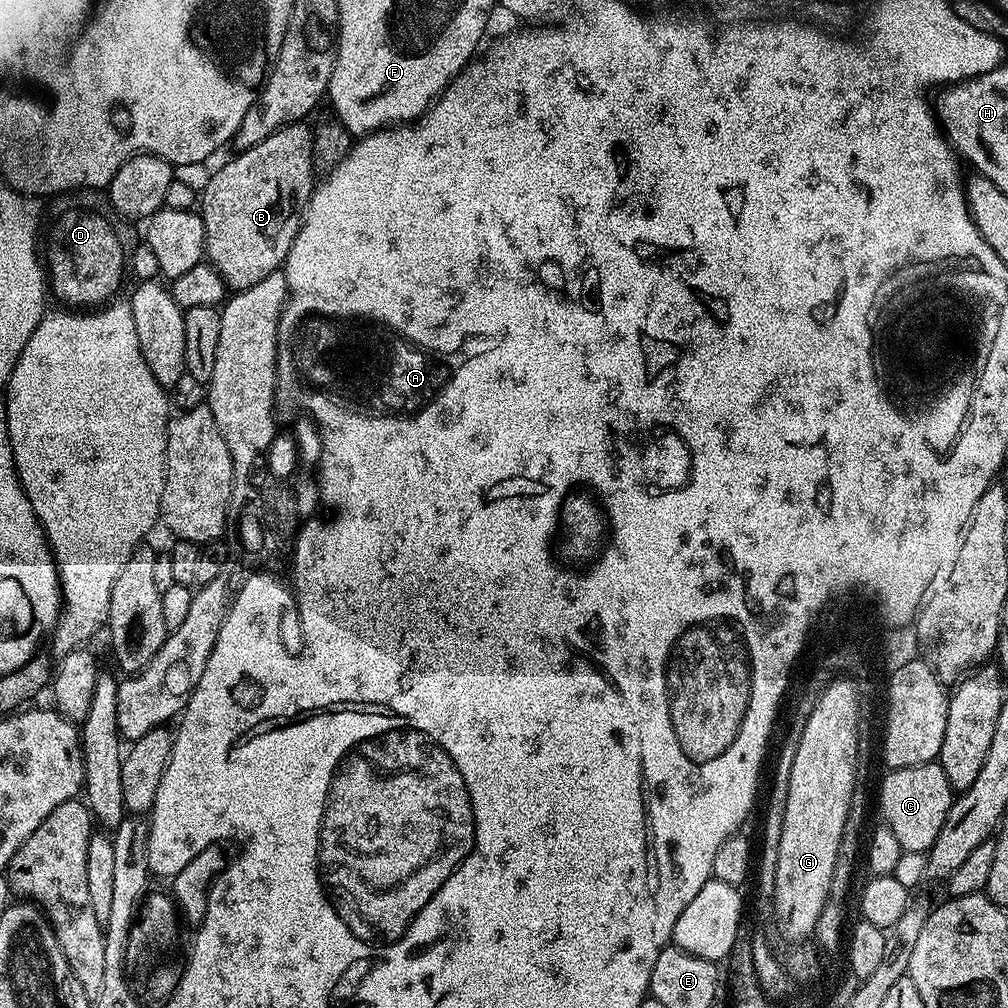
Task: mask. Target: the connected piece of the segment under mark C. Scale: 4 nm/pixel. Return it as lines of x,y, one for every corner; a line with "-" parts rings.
933,762
930,764
919,764
918,766
906,766
905,768
893,768
885,771
885,773
885,776
880,780
880,812
884,815
883,823
890,830
894,830
894,838
898,838
898,846
902,846
905,852
927,853
928,849
934,846
934,842
938,838
938,830
942,830
942,822
946,822
946,814
950,814
950,806
954,799
952,787
946,778
946,770
942,770
940,763

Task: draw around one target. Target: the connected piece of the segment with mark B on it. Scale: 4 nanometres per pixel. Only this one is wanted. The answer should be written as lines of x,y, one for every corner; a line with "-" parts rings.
297,122
279,128
270,138
258,142
258,146
237,151
233,160
228,160
202,188
202,215
206,230
207,263
214,265
229,289
241,292
262,282
266,274
274,274
284,267
284,259
294,246
294,238
304,220
308,200
314,187
312,166
312,133
307,123

